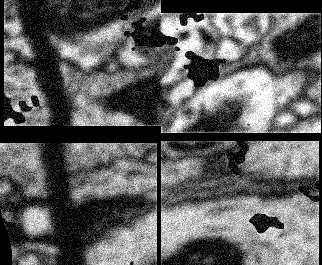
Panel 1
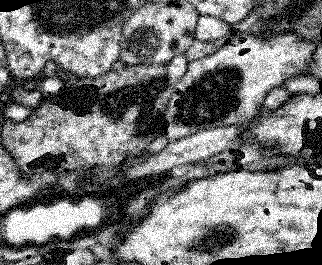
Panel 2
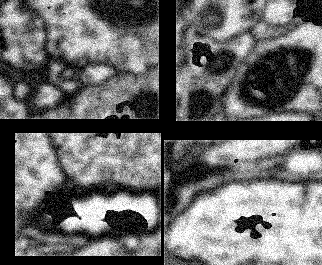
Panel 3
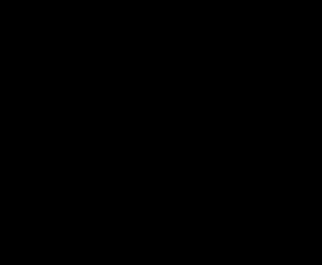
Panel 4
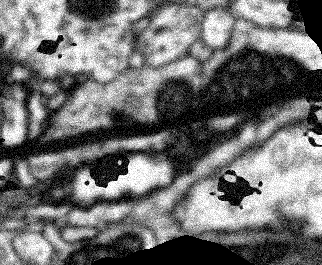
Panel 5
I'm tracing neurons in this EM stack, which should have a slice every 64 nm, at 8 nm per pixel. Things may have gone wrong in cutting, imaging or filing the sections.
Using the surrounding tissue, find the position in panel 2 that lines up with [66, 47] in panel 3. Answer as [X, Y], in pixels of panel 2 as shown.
[25, 61]

